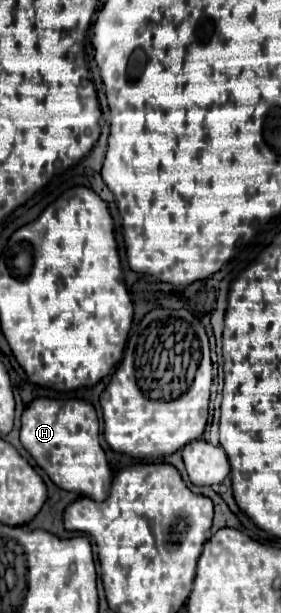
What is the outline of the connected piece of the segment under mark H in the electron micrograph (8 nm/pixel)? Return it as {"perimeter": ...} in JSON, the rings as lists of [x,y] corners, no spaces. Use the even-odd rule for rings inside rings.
{"perimeter":[[[36,398],[22,414],[20,442],[58,488],[78,492],[96,502],[102,502],[110,492],[112,472],[100,446],[98,432],[100,424],[92,404],[76,398],[66,402]]]}

